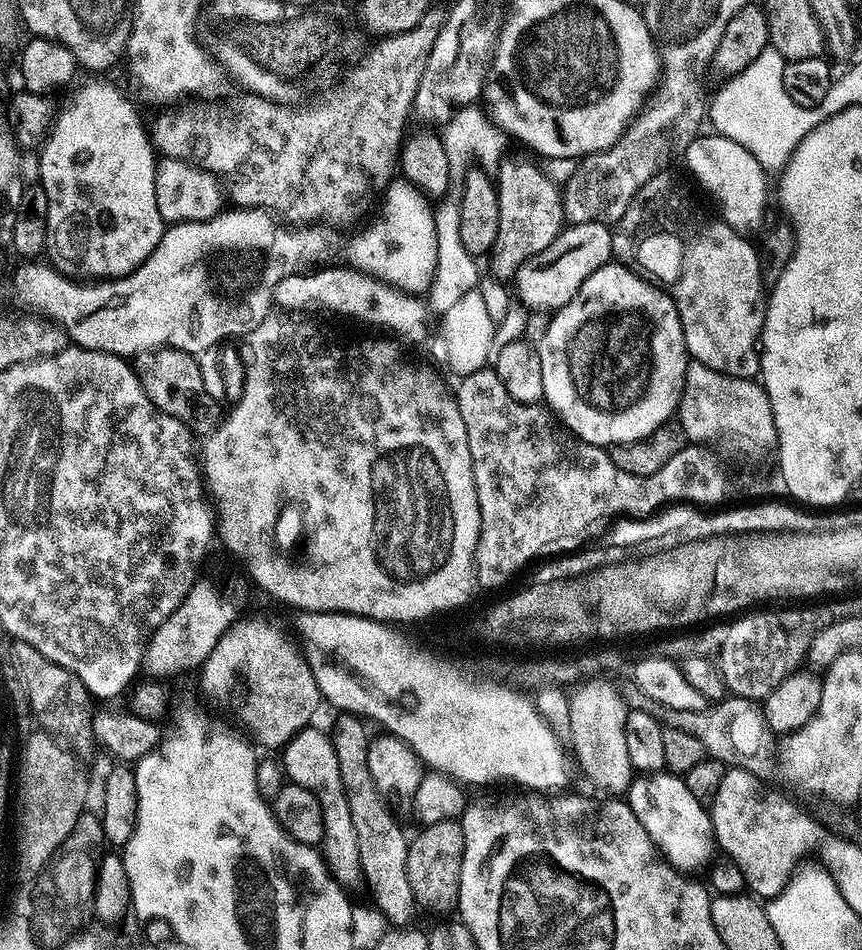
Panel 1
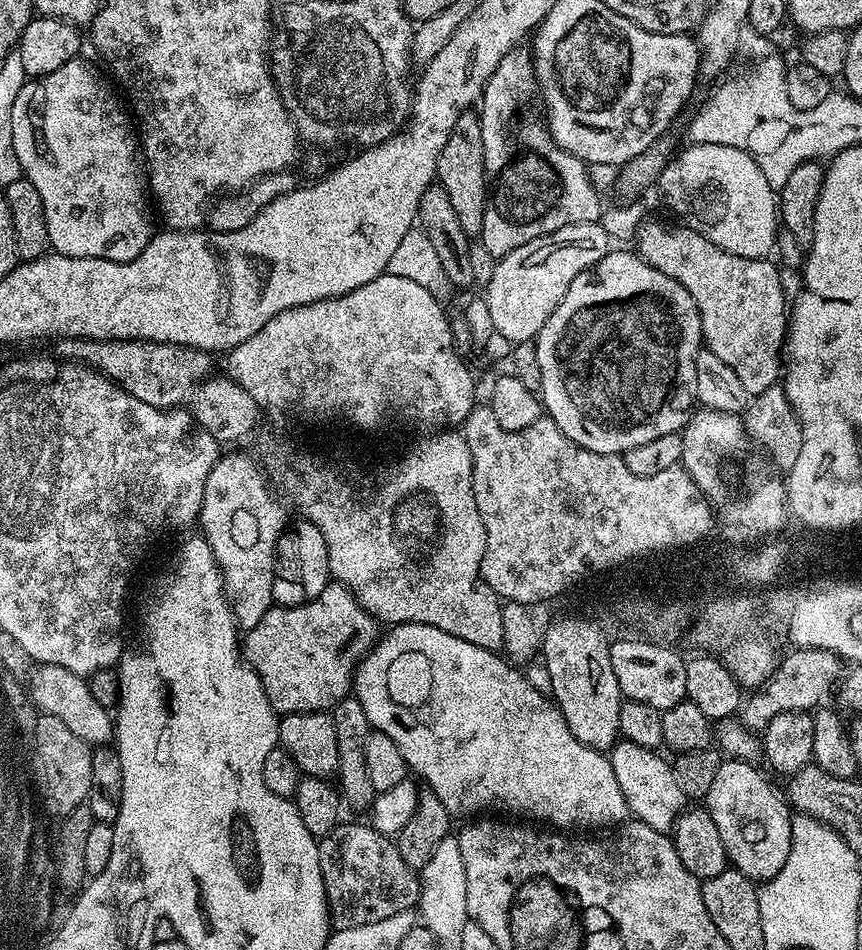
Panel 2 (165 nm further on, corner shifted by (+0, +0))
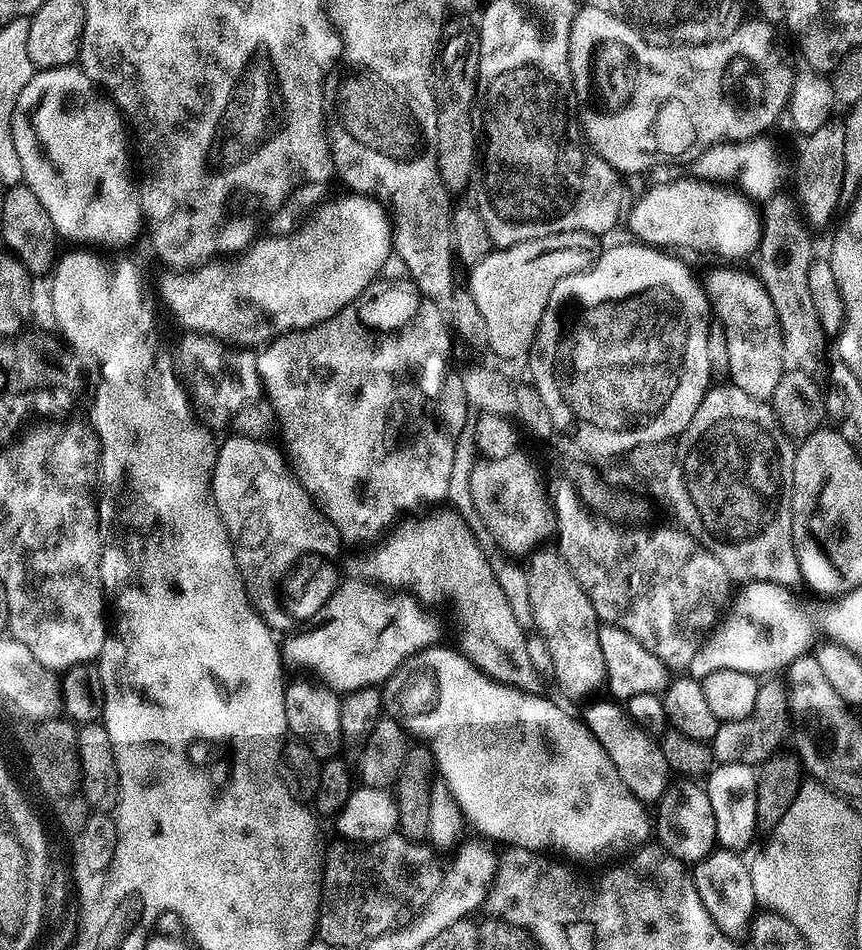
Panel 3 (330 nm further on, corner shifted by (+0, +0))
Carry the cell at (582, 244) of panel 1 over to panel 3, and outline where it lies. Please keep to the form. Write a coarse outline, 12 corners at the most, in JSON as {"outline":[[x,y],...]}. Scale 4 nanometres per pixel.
{"outline":[[590,232],[496,248],[467,291],[491,354],[531,353],[550,290],[596,261]]}

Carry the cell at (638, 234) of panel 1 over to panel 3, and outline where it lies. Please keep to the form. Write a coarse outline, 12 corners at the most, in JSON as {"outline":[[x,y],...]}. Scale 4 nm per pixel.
{"outline":[[740,266],[703,277],[725,324],[727,375],[771,401],[783,332],[763,285]]}

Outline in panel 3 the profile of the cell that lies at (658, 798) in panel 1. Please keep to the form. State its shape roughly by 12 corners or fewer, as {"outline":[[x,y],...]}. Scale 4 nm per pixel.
{"outline":[[619,703],[586,705],[582,723],[618,778],[659,801],[670,769],[659,743]]}

